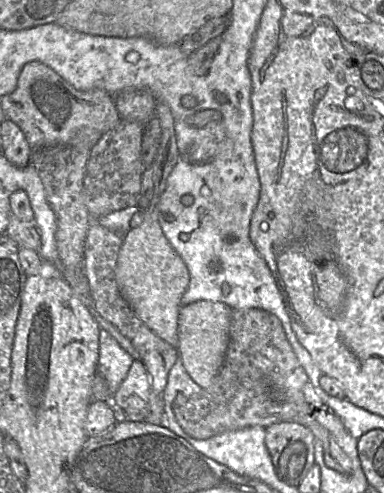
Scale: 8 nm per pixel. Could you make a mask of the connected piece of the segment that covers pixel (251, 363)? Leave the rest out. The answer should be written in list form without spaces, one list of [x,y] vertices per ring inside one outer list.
[[[258,308],[233,309],[228,347],[211,386],[190,397],[178,395],[173,410],[182,429],[200,440],[247,427],[267,428],[279,422],[298,423],[321,440],[326,465],[348,475],[352,471],[350,458],[333,435],[313,418],[314,409],[305,400],[303,386],[308,382],[277,316]]]

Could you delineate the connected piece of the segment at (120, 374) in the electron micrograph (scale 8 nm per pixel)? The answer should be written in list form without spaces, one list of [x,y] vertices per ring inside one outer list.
[[[100,331],[98,371],[107,381],[111,394],[116,393],[133,361],[134,358],[107,331]]]

